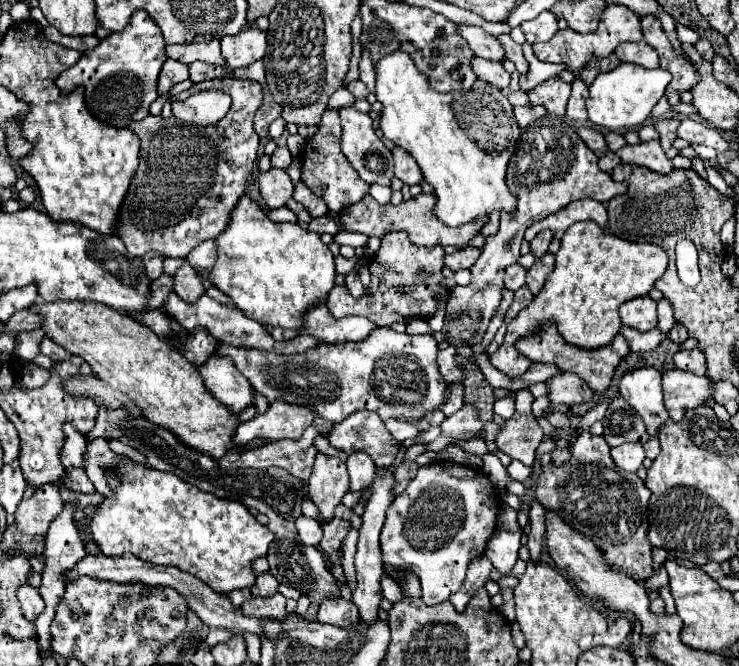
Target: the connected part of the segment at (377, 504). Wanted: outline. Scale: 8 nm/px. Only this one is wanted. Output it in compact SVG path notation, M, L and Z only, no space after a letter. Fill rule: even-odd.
M378 468L376 472L376 480L372 484L372 496L366 504L364 516L362 516L362 528L360 528L360 538L358 538L358 552L356 552L356 574L358 574L358 586L352 594L352 602L358 606L360 612L360 620L364 624L374 624L378 620L378 610L380 610L380 602L384 598L382 588L380 588L380 580L382 580L382 552L380 552L380 532L382 532L382 524L384 524L384 516L386 510L390 506L390 502L394 500L390 488L394 484L394 474L386 474L386 468Z

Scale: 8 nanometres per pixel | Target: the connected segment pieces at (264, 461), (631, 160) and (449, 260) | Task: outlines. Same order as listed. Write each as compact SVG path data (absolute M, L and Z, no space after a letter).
M310 426L300 440L280 440L244 452L226 452L226 456L218 460L218 466L220 468L260 468L260 470L278 466L288 470L292 476L306 480L312 472L318 454L318 450L314 448L316 436L318 436L316 428Z
M658 140L652 142L640 142L636 146L624 146L616 152L624 164L638 164L646 166L658 174L670 174L672 162L666 158L662 146Z
M464 248L464 250L458 250L454 254L446 254L444 264L454 272L462 270L462 268L472 268L472 264L480 258L480 254L482 254L480 248Z

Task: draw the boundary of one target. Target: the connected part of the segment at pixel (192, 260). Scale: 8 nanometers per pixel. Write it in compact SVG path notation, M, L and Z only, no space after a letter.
M204 240L200 246L196 246L188 256L186 262L200 272L206 272L214 266L216 260L216 248L214 248L214 240Z

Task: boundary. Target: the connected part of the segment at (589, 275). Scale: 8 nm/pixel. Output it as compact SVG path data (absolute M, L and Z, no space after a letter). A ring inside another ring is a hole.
M592 222L572 224L562 236L554 270L548 274L530 306L520 310L512 324L508 324L502 346L490 356L492 366L510 378L522 376L530 368L532 360L518 352L516 342L536 334L548 322L556 324L560 336L572 346L584 350L608 346L622 326L618 318L620 304L646 296L654 288L654 282L666 272L666 266L668 256L660 246L620 240L614 234L606 234Z

